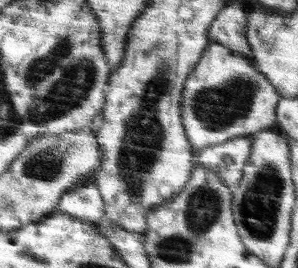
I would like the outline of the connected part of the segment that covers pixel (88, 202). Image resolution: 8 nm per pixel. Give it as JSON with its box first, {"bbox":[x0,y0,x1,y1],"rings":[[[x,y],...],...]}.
{"bbox":[56,180,107,222],"rings":[[[93,180],[69,190],[56,211],[100,222],[107,209],[100,187]]]}

